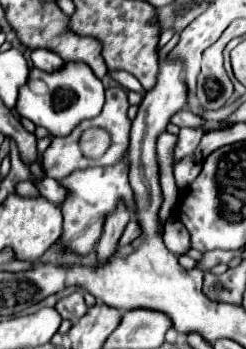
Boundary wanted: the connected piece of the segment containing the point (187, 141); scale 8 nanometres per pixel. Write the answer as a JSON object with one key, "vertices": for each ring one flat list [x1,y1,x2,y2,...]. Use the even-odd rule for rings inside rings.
{"vertices":[[207,122,203,128,193,130,193,128,183,128,177,136,177,144,175,144,175,162,179,162,181,158,189,156,195,152,195,148,199,146,199,140,203,134,211,132,211,130,221,130,221,128,229,128,227,124,219,124,219,122]]}

